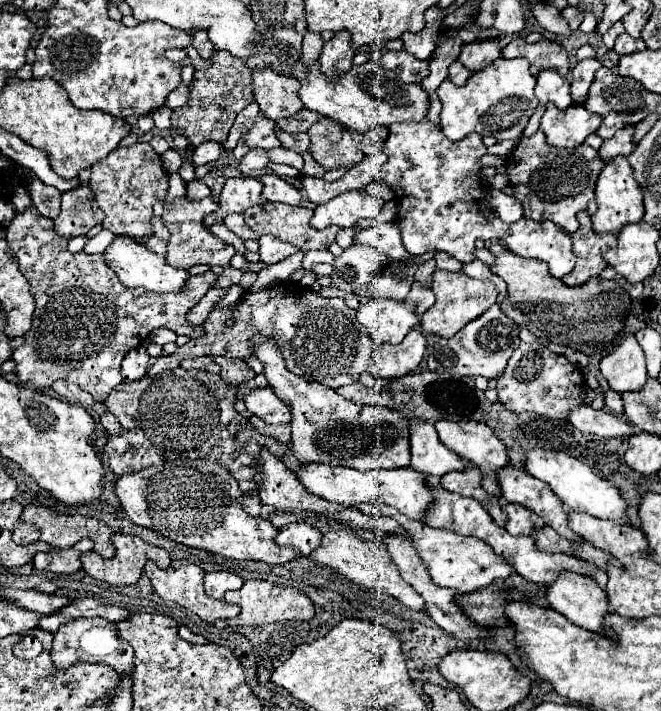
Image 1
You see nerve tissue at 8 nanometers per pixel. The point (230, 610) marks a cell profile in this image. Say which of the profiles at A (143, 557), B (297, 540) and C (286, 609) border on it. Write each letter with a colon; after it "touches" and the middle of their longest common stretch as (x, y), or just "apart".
A: touches (155, 564)
B: apart
C: touches (235, 604)

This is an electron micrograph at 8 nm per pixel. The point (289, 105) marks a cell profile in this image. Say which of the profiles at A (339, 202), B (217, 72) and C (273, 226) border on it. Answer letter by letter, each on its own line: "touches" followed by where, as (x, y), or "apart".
A: apart
B: touches (251, 87)
C: apart

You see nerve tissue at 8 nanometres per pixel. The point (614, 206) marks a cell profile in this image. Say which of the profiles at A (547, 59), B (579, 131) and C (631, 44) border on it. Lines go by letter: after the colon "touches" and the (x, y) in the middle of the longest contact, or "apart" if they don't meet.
A: apart
B: apart
C: apart

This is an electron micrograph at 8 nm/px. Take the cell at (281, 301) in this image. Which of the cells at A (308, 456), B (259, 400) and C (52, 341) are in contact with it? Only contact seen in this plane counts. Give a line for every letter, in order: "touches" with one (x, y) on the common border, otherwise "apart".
A: touches (284, 360)
B: apart
C: touches (201, 335)

